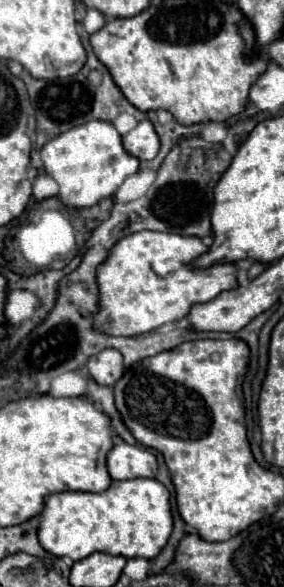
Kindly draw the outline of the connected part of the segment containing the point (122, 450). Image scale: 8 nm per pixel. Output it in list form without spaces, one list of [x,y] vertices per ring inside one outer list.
[[[121,442],[107,454],[107,470],[113,480],[155,478],[157,458],[149,450]]]

